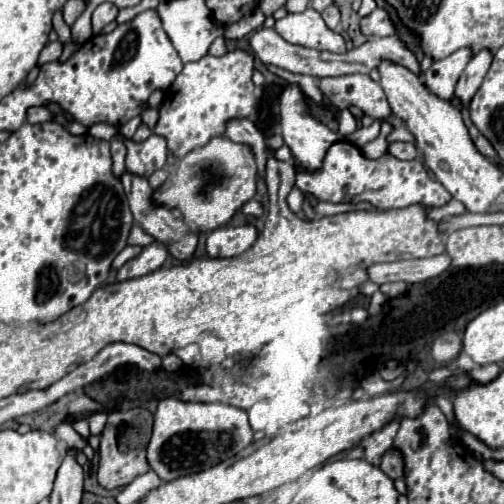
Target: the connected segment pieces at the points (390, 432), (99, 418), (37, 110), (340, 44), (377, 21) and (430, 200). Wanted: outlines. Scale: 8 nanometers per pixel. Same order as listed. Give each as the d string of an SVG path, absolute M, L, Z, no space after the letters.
M394 419L394 421L390 421L384 429L380 429L380 431L376 431L376 433L372 433L372 435L368 435L368 437L362 439L360 445L362 445L362 449L364 449L364 459L366 459L370 465L380 465L382 455L384 455L388 449L392 449L392 441L394 441L394 437L396 437L398 427L400 427L400 421Z
M92 413L88 417L88 423L90 423L90 435L100 435L106 425L106 413Z
M32 107L28 109L28 123L46 123L52 121L54 113L48 107Z
M304 11L304 13L288 13L284 19L278 19L274 29L294 45L302 47L318 47L318 49L328 49L328 51L338 51L344 53L346 45L340 33L330 31L322 19L320 13L316 11Z
M374 9L370 15L360 17L360 31L368 37L394 35L394 25L384 9Z
M338 141L330 147L324 165L308 173L304 167L296 167L296 187L302 193L310 193L318 197L320 201L332 201L332 203L358 203L358 201L370 201L376 209L402 209L410 205L422 205L422 207L442 207L446 205L452 195L436 181L432 175L428 175L428 169L420 159L414 161L400 161L392 155L380 157L376 161L366 159L358 147Z

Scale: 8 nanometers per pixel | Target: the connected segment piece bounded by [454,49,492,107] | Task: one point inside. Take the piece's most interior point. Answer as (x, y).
(471, 79)

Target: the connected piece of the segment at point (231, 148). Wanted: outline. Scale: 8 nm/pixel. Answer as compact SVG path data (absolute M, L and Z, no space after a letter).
M214 137L208 145L198 147L176 161L180 161L180 169L170 171L170 177L166 179L166 183L158 191L154 191L154 201L170 209L180 209L184 217L192 217L198 225L198 231L214 231L216 227L226 225L232 219L232 215L256 193L258 171L256 171L256 159L248 145L232 143L228 137Z

